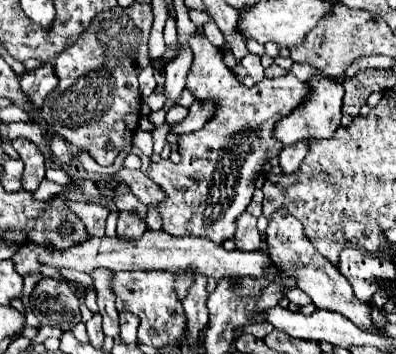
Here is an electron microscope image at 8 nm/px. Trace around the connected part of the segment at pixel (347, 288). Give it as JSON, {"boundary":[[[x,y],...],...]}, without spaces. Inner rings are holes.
{"boundary":[[[279,208],[279,210],[275,210],[271,214],[269,226],[265,230],[265,242],[267,242],[267,254],[271,254],[271,260],[275,262],[275,266],[285,270],[287,274],[295,276],[299,288],[313,300],[313,304],[317,308],[341,312],[351,322],[355,322],[355,326],[359,326],[359,328],[363,328],[367,332],[379,332],[379,328],[375,328],[375,324],[373,324],[373,320],[369,316],[371,314],[369,312],[369,304],[365,304],[365,302],[355,298],[353,288],[347,282],[347,278],[343,278],[343,274],[339,274],[339,270],[335,266],[331,266],[329,260],[325,260],[313,248],[313,244],[303,234],[301,222],[297,218],[293,218],[287,210]]]}

